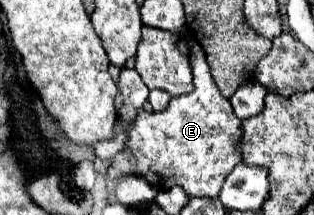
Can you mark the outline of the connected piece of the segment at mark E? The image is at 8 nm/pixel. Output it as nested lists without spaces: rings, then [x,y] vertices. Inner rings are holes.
[[[189,41],[189,47],[191,47],[191,55],[193,55],[195,91],[191,95],[173,97],[167,105],[167,109],[161,113],[141,111],[135,125],[131,129],[127,129],[129,141],[127,141],[125,151],[119,153],[109,165],[109,177],[119,179],[119,177],[135,175],[135,177],[143,177],[159,191],[167,191],[169,187],[181,185],[189,197],[217,197],[225,177],[239,163],[239,153],[237,153],[235,143],[239,141],[239,123],[241,121],[233,113],[231,103],[219,93],[219,87],[215,85],[215,81],[209,73],[203,47],[195,41]]]

